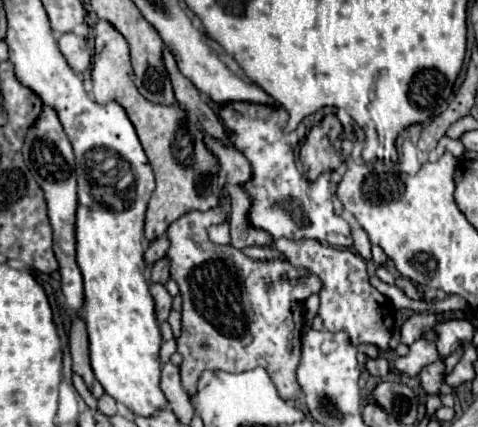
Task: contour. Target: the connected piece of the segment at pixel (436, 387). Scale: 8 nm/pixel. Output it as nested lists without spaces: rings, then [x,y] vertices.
[[[442,360],[426,366],[426,368],[420,370],[420,374],[418,374],[420,386],[422,386],[428,394],[448,394],[448,392],[452,392],[452,388],[442,380],[442,372],[444,372],[444,362],[442,362]]]

